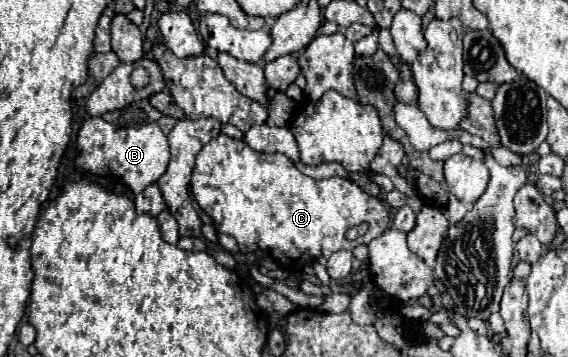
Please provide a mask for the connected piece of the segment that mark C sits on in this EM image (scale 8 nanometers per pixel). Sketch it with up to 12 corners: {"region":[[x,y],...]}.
{"region":[[216,136],[192,196],[240,252],[354,250],[390,210],[348,178]]}

